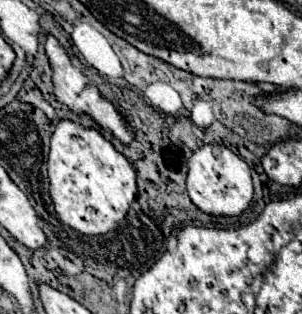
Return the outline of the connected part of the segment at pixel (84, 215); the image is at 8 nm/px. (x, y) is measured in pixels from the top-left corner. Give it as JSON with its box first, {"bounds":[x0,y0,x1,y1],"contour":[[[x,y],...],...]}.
{"bounds":[48,120,136,236],"contour":[[[62,120],[52,134],[48,178],[50,178],[50,198],[56,204],[58,218],[76,232],[86,236],[100,236],[114,230],[136,198],[136,172],[132,164],[100,132],[92,128],[82,128],[70,120]]]}

